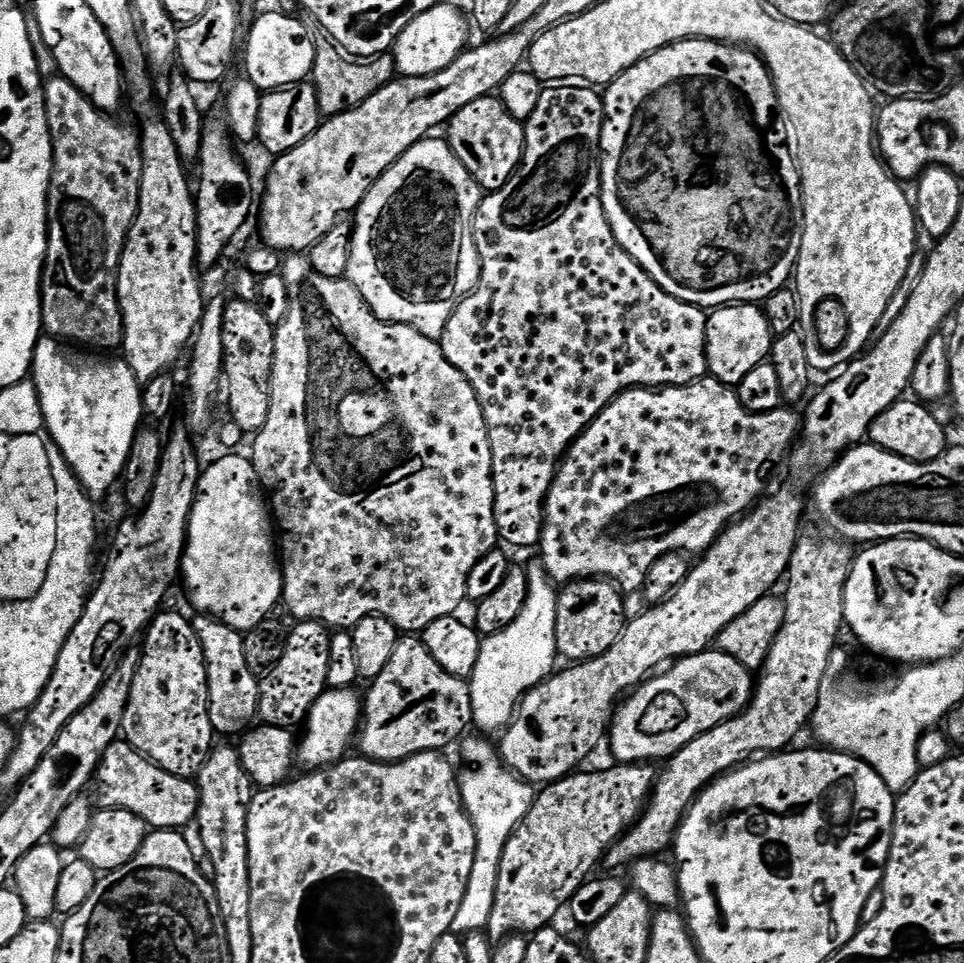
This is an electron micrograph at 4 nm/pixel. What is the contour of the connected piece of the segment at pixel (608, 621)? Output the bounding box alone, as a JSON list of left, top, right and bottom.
[556,578,626,662]

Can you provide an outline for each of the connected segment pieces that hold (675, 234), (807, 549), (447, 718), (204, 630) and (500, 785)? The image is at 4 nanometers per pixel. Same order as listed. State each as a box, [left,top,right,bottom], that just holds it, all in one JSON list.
[[600,40,804,310],[606,534,854,868],[358,634,472,764],[192,614,260,737],[452,734,537,938]]

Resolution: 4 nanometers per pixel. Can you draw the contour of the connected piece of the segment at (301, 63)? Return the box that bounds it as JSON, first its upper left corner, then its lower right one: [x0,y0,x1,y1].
[242,12,317,90]

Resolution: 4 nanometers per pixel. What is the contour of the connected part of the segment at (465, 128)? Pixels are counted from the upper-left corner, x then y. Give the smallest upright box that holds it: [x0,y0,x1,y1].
[446,95,524,193]

